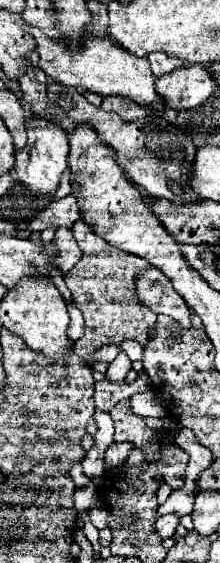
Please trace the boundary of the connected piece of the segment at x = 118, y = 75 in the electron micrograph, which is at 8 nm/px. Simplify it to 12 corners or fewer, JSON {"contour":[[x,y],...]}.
{"contour":[[37,28],[39,66],[65,86],[167,110],[147,58],[89,36],[69,52]]}

